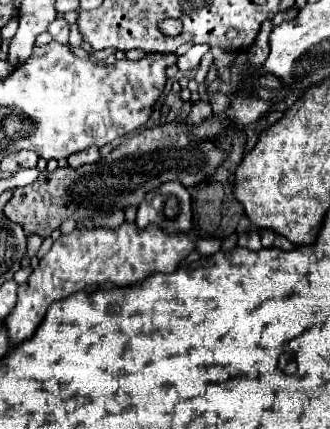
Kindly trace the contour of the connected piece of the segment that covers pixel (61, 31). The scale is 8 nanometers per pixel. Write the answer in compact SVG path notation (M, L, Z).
M57 17L51 25L49 25L49 33L55 41L59 43L67 43L69 41L69 23L63 17Z

